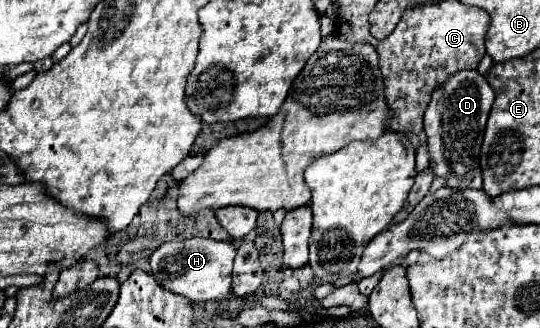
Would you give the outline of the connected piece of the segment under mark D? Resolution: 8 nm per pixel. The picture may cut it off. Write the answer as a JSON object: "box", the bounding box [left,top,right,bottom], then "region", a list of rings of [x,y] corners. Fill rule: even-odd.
{"box":[424,70,494,188],"region":[[[458,70],[432,92],[430,104],[424,112],[430,164],[434,174],[446,178],[446,184],[452,188],[482,188],[478,156],[492,102],[494,92],[478,70]]]}

